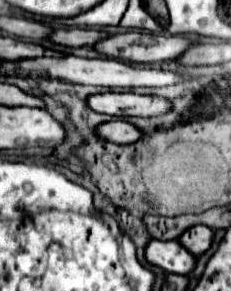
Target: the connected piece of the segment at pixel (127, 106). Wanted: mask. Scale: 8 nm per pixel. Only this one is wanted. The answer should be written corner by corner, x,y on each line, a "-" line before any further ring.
105,92
87,98
87,106
109,116
159,116
171,110
165,98
139,96
133,92

